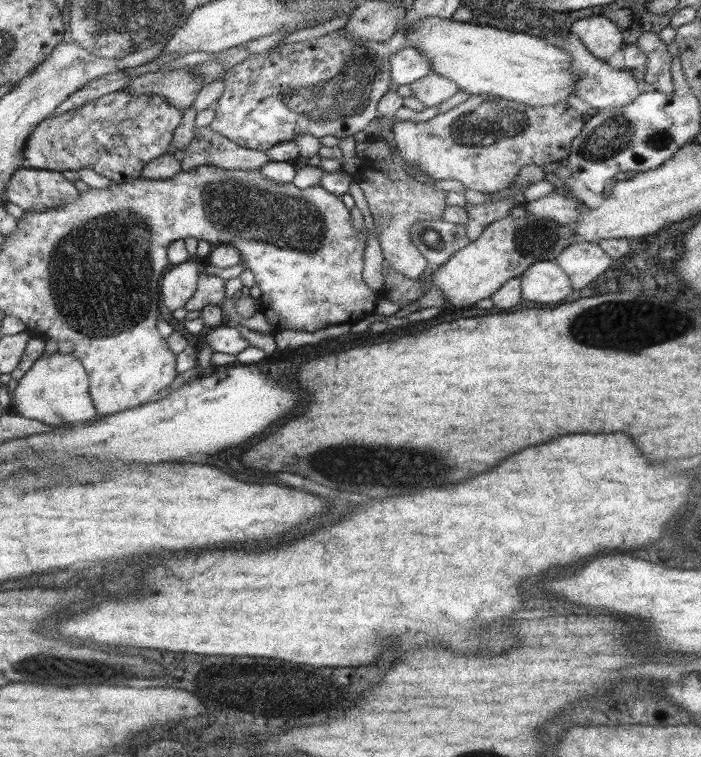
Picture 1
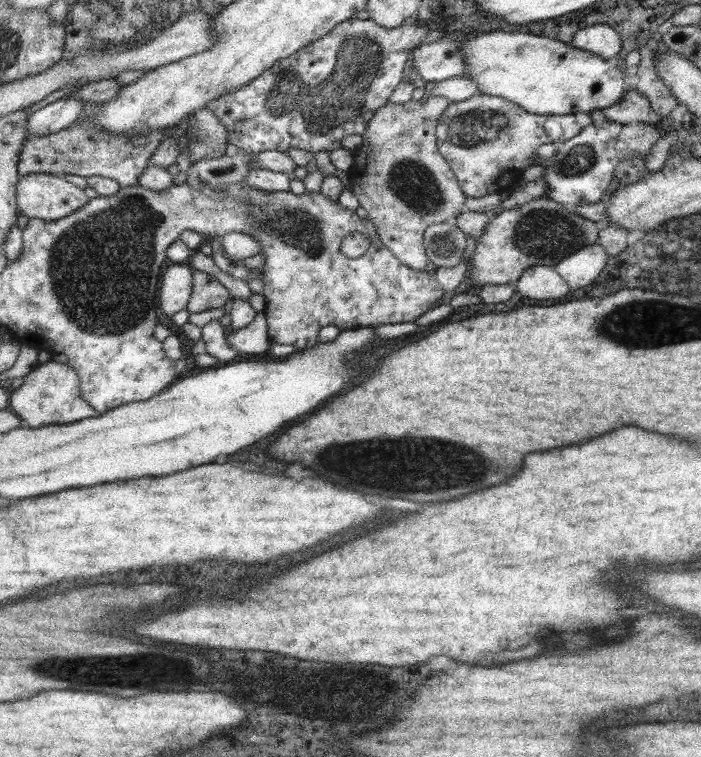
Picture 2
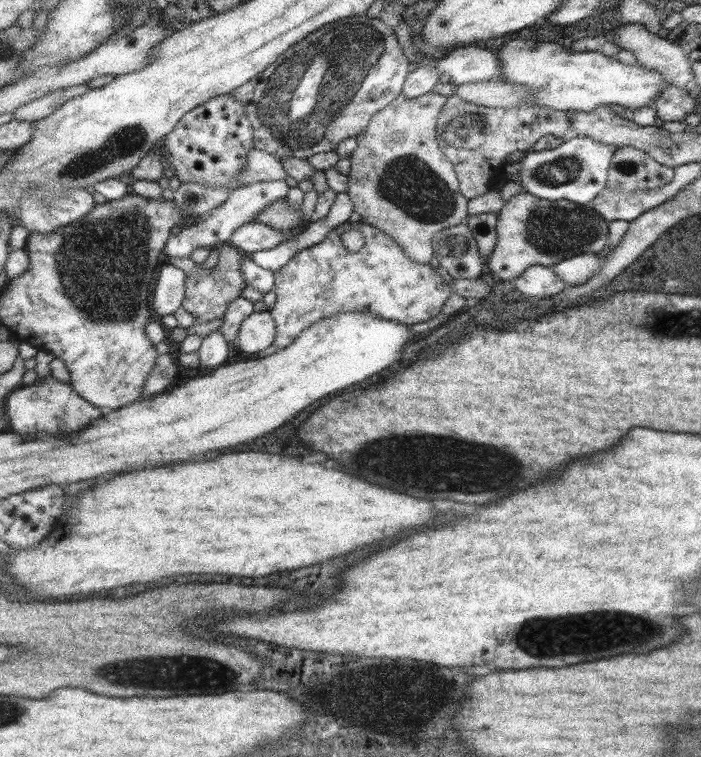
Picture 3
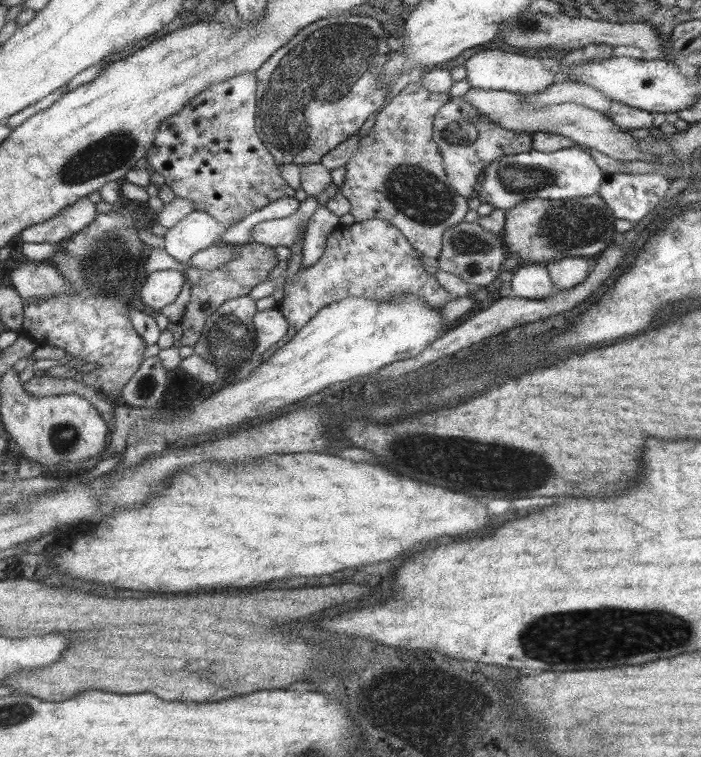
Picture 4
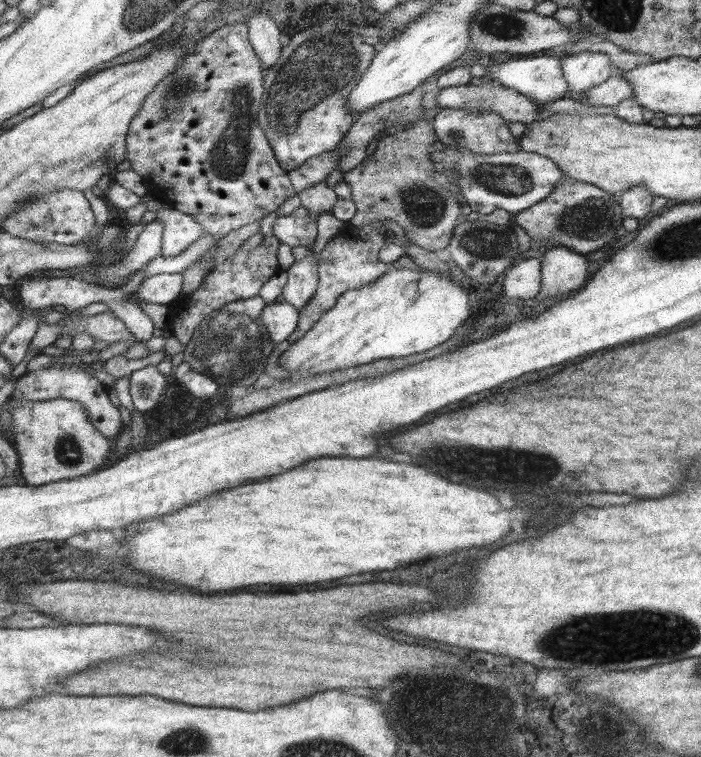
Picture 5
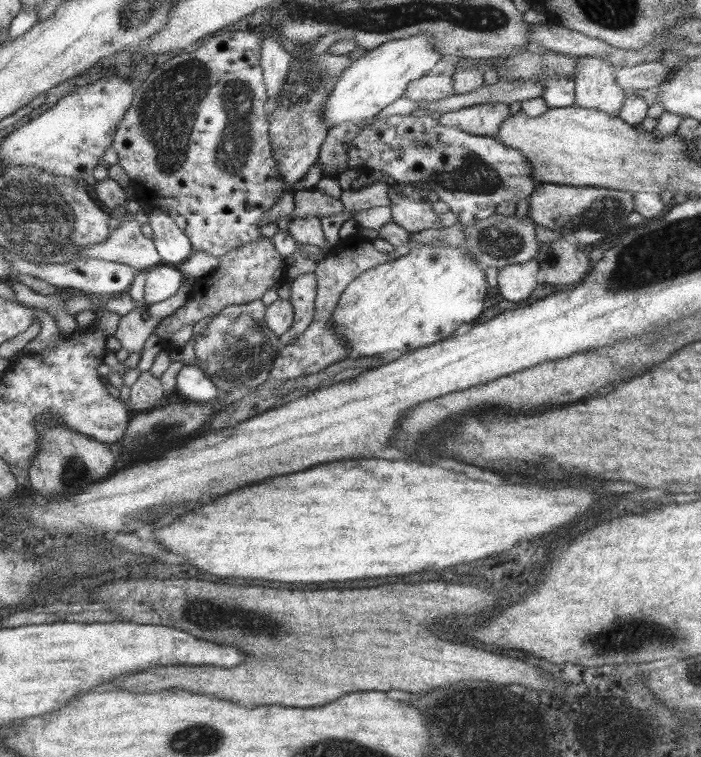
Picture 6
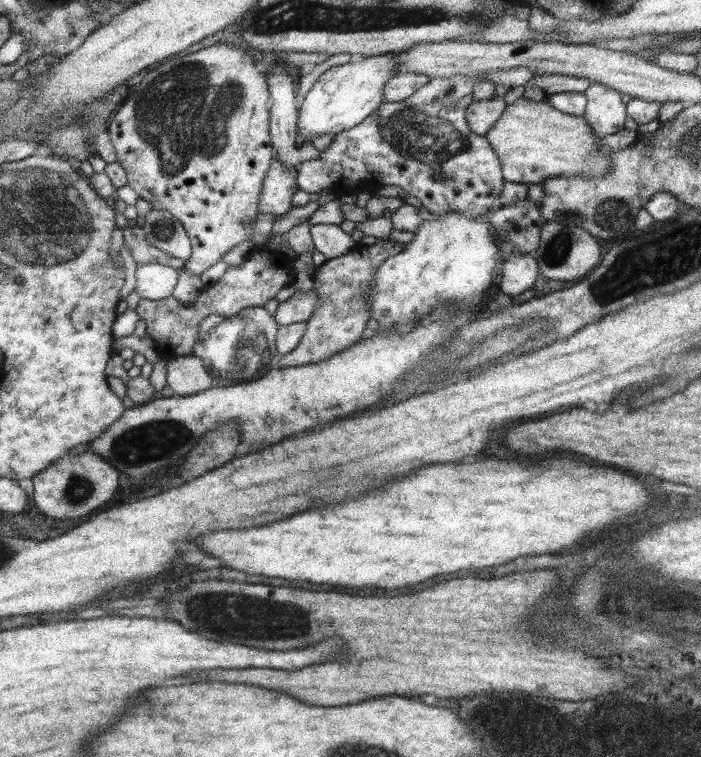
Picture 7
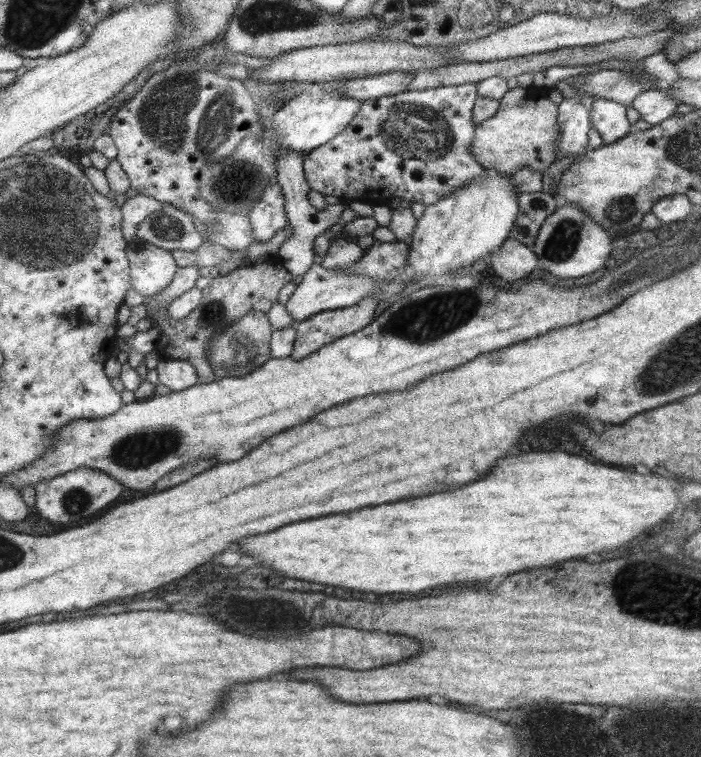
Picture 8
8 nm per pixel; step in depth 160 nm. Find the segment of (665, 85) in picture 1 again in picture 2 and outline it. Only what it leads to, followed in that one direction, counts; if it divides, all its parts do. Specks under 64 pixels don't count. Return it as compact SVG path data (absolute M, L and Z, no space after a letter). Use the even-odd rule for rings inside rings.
M649 42L641 45L637 51L640 60L632 86L648 99L651 112L663 118L667 117L679 102L655 72L653 66L656 56L655 47L652 42Z

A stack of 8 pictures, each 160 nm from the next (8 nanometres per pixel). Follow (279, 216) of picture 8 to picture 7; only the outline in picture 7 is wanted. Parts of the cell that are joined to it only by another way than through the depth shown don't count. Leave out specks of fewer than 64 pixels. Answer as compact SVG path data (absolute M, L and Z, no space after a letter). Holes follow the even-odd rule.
M273 159L262 184L258 214L272 214L277 218L288 211L290 198L297 189L296 169L282 165L279 159Z

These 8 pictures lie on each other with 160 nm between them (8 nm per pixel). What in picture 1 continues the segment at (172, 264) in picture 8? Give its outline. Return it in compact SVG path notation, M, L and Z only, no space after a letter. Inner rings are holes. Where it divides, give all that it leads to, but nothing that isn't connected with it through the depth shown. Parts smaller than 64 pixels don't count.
M185 261L174 266L162 279L162 302L169 311L184 308L199 288L200 274L197 262Z

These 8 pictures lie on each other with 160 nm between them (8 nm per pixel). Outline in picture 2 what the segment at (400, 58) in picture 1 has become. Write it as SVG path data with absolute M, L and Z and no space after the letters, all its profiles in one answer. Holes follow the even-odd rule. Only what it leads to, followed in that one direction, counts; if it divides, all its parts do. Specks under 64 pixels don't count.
M452 38L421 43L411 53L411 68L423 82L439 82L452 76L464 76L465 63Z

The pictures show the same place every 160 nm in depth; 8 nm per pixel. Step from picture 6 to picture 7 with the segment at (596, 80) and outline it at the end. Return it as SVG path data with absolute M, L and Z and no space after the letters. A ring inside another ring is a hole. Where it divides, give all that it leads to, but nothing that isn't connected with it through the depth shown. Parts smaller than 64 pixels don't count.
M591 83L582 92L586 105L582 117L601 138L623 130L626 115L626 98L616 90L599 83Z

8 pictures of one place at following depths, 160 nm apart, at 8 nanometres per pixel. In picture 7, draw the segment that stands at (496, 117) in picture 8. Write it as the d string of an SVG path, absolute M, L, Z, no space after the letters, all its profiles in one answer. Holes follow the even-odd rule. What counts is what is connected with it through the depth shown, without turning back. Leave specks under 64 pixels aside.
M522 97L507 106L502 116L484 136L496 152L502 166L505 180L517 184L539 184L548 178L567 178L568 176L587 176L593 178L604 174L610 166L607 148L599 145L600 136L593 134L593 129L582 115L565 114L547 102L535 102Z

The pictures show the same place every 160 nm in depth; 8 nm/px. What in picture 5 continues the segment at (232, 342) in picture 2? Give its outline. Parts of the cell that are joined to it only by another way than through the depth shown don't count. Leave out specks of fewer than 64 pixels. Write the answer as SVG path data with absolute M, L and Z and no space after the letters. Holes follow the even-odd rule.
M287 302L269 303L261 313L261 322L274 344L283 342L295 329L300 311Z

